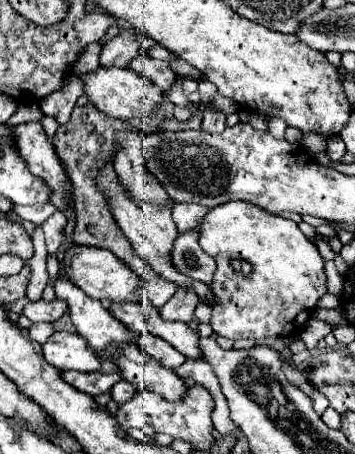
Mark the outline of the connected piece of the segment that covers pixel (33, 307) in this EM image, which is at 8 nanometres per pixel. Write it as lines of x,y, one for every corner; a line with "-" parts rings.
38,300
38,302
28,302
22,310
22,314
30,320
30,322
56,322
64,312
68,310
68,304
64,300

